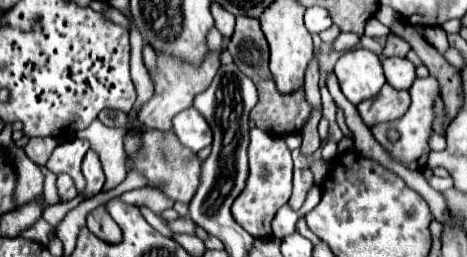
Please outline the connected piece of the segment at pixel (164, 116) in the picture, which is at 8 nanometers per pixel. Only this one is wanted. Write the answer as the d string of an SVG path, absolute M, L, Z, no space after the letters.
M210 50L208 56L202 60L200 66L192 66L192 64L184 64L184 60L176 60L176 56L168 56L158 52L156 54L156 72L150 74L152 84L154 84L154 96L140 106L138 110L138 120L148 126L148 128L156 128L156 130L170 130L172 128L172 118L190 108L192 100L196 94L204 92L208 88L208 84L212 82L212 78L216 76L220 68L220 52Z

